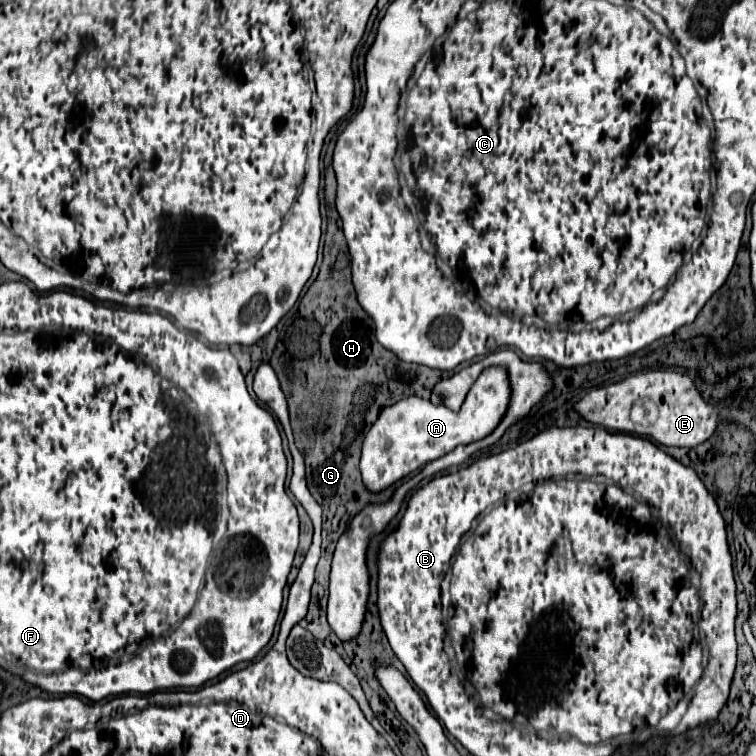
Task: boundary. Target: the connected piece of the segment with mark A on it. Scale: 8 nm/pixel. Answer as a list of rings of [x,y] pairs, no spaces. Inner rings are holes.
[[[495,365],[487,367],[487,371],[479,375],[461,411],[457,413],[447,409],[445,405],[433,405],[431,401],[421,397],[407,397],[391,407],[385,407],[363,441],[363,455],[361,455],[363,485],[371,493],[379,493],[389,485],[393,485],[395,481],[411,475],[413,471],[423,469],[429,461],[435,461],[445,453],[453,451],[457,445],[475,443],[487,437],[505,417],[509,403],[511,403],[509,373],[503,365]]]

